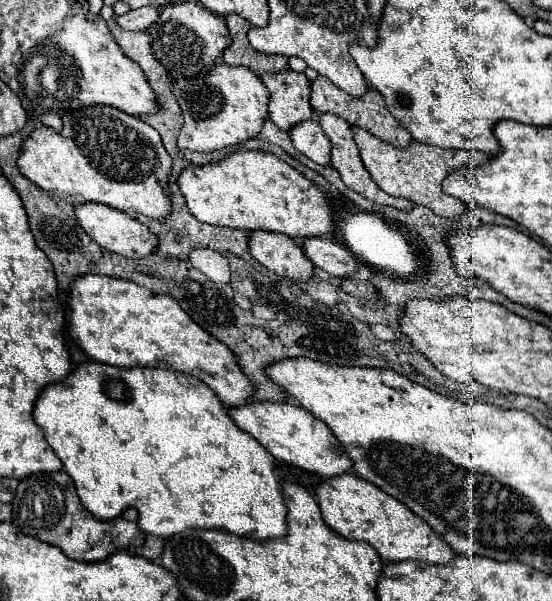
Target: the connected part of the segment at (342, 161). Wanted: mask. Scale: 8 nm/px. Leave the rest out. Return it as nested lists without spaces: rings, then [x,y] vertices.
[[[317,114],[317,122],[319,126],[323,128],[323,132],[327,134],[327,138],[331,140],[331,166],[341,174],[341,180],[355,192],[359,192],[361,196],[365,196],[367,200],[375,202],[375,204],[385,204],[385,206],[393,206],[393,208],[399,208],[399,210],[411,210],[413,208],[413,202],[405,200],[405,198],[395,198],[395,196],[389,196],[385,194],[369,176],[369,172],[365,170],[361,158],[359,158],[359,148],[353,140],[353,134],[351,134],[351,124],[345,122],[343,118],[335,116],[335,114]]]

